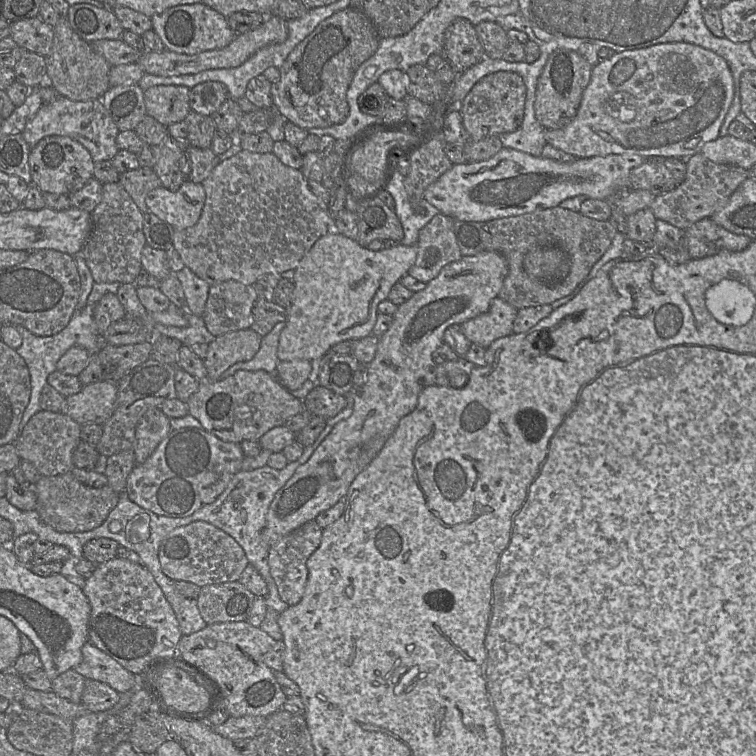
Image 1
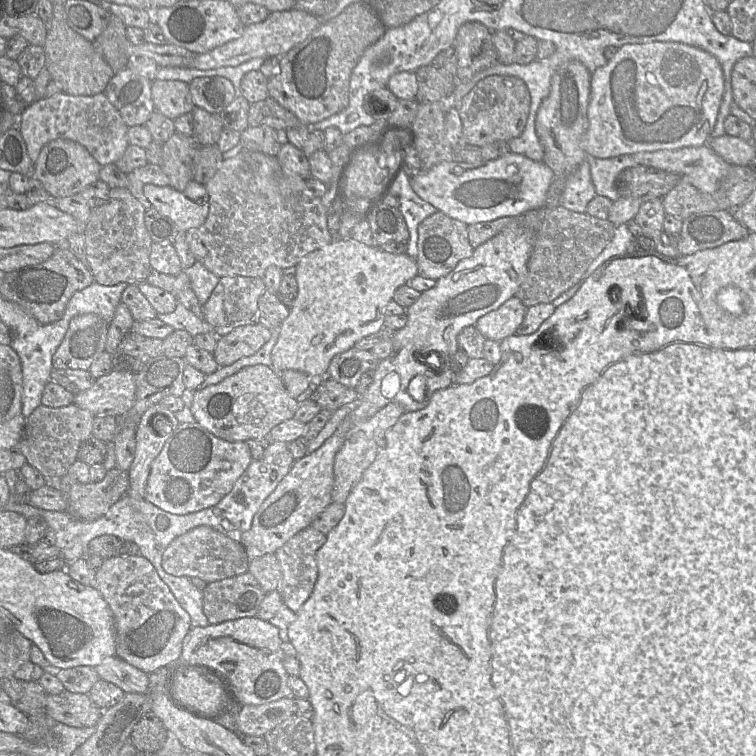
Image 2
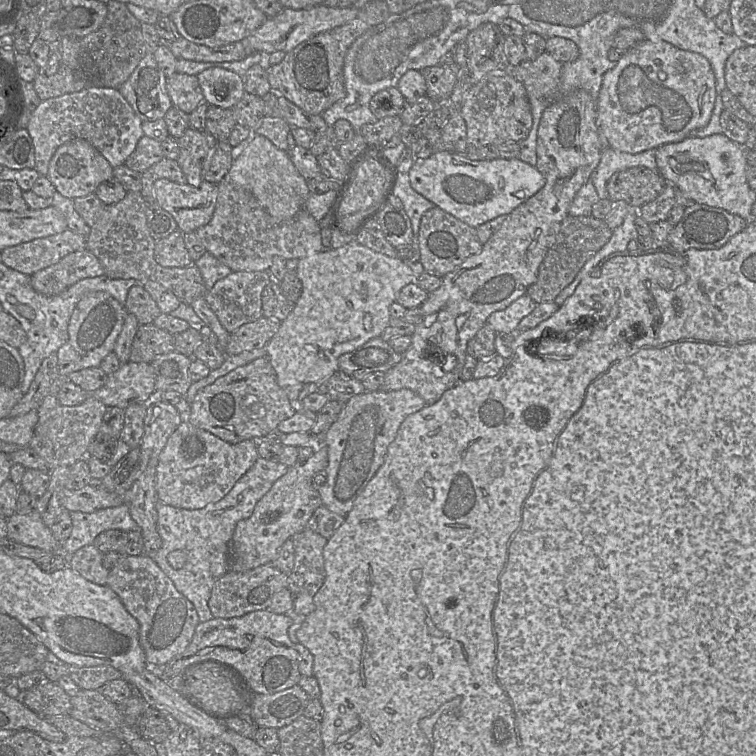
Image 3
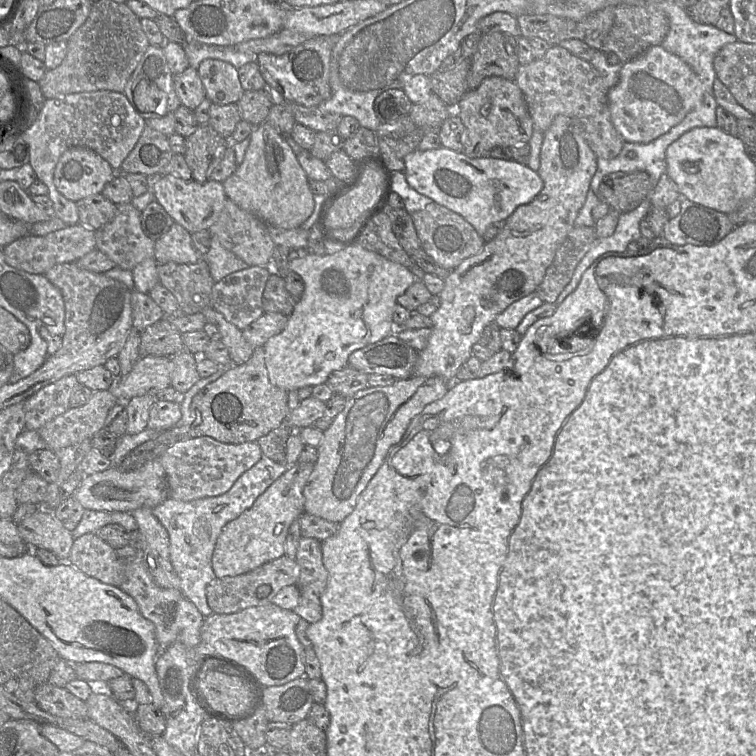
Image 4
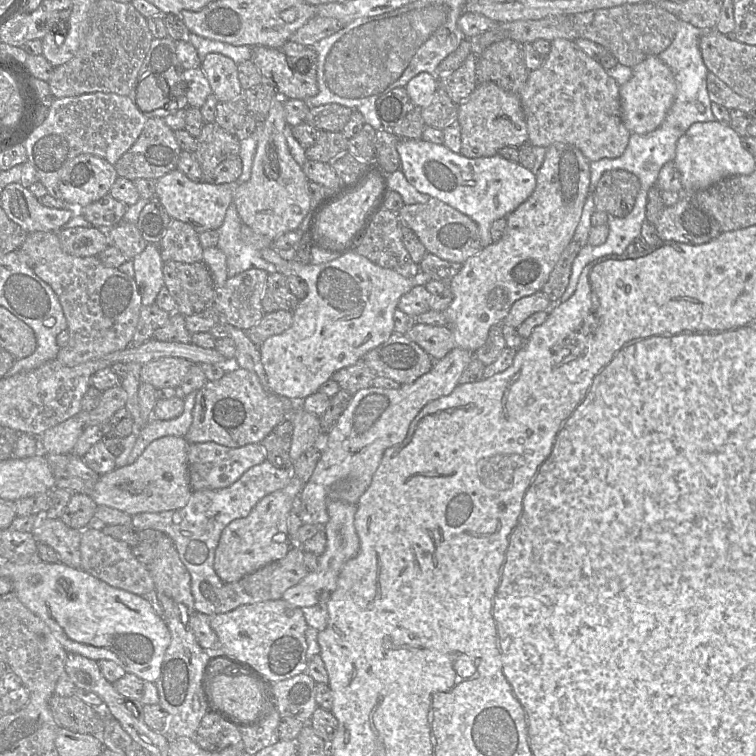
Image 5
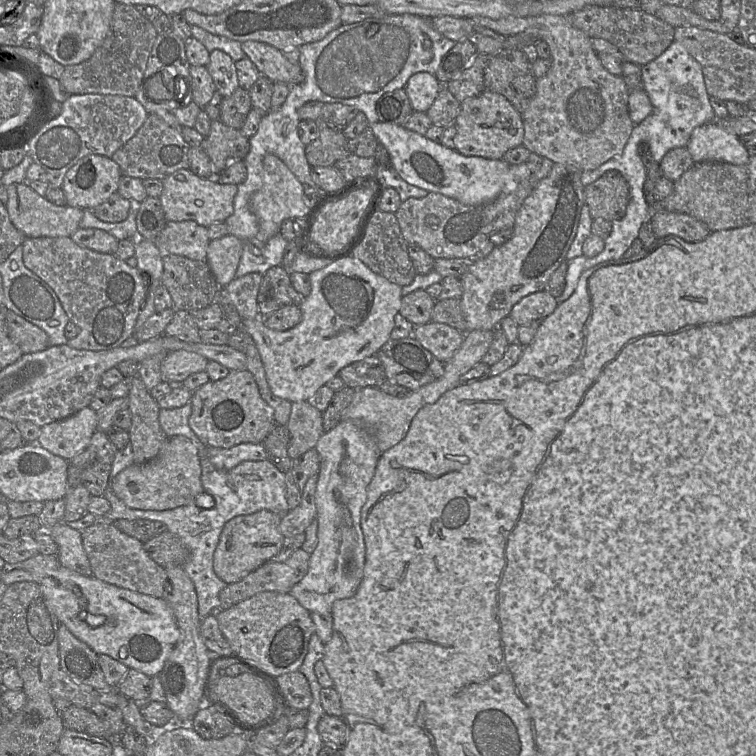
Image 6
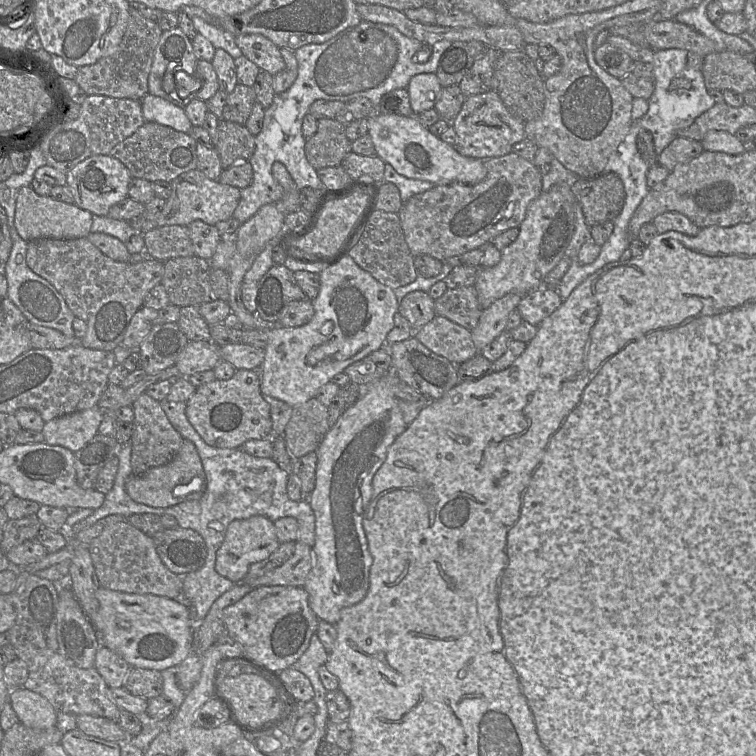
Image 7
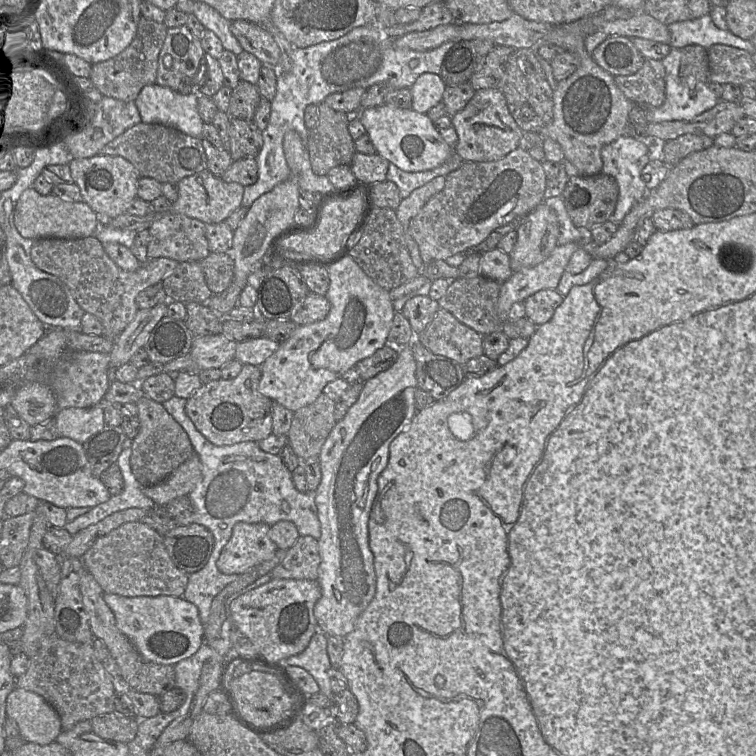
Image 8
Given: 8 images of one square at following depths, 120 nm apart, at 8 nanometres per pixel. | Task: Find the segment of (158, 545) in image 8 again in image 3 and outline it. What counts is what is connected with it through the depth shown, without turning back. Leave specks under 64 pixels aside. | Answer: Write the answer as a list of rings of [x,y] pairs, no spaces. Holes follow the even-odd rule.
[[[93,544],[86,545],[68,557],[68,566],[88,581],[106,585],[109,569],[103,565],[103,555]]]

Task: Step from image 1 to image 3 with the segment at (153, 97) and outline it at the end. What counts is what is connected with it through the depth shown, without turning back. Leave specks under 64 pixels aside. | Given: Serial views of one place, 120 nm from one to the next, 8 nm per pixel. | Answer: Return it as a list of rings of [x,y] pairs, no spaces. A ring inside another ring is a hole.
[[[176,72],[167,77],[166,87],[173,106],[187,114],[205,101],[199,80],[195,75]]]

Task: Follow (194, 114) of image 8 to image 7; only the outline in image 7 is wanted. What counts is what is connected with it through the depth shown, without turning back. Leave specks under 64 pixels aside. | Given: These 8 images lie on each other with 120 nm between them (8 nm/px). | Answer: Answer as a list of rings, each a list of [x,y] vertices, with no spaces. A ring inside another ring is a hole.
[[[149,93],[140,100],[140,103],[143,118],[147,122],[157,122],[186,133],[193,126],[185,113],[185,107]]]

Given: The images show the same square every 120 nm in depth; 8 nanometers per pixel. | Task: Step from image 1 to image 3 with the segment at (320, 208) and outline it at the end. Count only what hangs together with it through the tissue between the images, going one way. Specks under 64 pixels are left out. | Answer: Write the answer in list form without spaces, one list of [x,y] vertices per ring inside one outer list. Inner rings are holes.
[[[224,180],[217,184],[218,197],[212,219],[196,235],[206,250],[233,272],[268,271],[275,256],[286,260],[318,253],[324,249],[321,228],[305,209],[290,219],[271,216],[249,192]]]

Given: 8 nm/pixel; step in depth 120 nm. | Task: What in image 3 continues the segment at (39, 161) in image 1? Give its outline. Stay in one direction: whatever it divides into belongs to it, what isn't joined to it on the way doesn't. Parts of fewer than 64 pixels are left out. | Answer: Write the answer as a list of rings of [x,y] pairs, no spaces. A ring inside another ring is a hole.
[[[72,139],[61,145],[52,156],[46,176],[55,190],[70,199],[94,193],[104,181],[113,177],[113,167],[102,154],[84,139]]]

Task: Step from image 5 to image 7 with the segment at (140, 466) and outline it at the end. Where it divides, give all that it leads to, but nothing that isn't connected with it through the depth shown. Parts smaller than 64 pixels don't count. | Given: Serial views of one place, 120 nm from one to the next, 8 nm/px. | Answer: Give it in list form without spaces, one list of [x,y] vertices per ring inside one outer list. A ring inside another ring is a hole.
[[[184,439],[175,457],[167,464],[149,469],[141,475],[132,475],[125,483],[125,490],[132,500],[155,508],[167,508],[184,501],[199,499],[206,489],[206,476],[201,459],[192,441]],[[192,478],[201,479],[199,491],[195,491],[188,496],[175,497],[173,490],[176,486],[187,485]]]

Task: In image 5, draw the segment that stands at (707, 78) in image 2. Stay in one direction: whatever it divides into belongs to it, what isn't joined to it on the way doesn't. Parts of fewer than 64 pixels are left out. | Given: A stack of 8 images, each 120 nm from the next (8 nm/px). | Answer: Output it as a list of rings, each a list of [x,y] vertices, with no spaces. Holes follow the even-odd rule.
[[[650,56],[632,69],[630,80],[619,88],[621,118],[631,133],[644,135],[662,124],[674,101],[677,86],[672,71],[658,56]]]

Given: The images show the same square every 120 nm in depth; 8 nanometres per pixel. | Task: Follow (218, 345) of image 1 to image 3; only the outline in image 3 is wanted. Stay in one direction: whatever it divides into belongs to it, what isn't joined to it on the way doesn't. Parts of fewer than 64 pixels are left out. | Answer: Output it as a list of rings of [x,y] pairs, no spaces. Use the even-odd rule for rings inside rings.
[[[261,317],[260,319],[242,325],[230,334],[224,349],[227,356],[238,355],[244,351],[251,351],[265,347],[278,332],[280,320]]]

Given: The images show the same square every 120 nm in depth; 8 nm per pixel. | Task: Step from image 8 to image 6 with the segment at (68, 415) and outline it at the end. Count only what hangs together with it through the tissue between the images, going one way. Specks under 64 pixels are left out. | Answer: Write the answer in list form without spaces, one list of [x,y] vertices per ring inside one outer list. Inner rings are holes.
[[[88,406],[68,418],[42,426],[36,444],[69,461],[90,446],[91,437],[96,430],[97,412]]]

